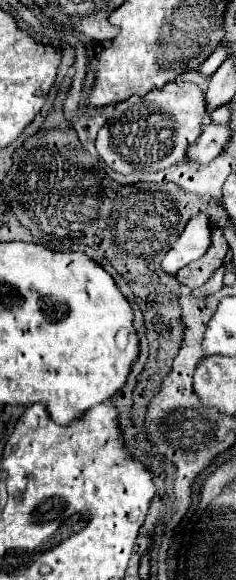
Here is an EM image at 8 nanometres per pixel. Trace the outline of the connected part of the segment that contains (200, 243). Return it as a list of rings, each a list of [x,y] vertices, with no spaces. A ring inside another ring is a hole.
[[[197,215],[193,217],[187,227],[183,229],[181,237],[175,241],[175,245],[167,251],[167,255],[161,261],[161,269],[169,275],[175,275],[181,267],[189,265],[191,261],[199,259],[207,247],[209,247],[209,217],[207,215]]]

